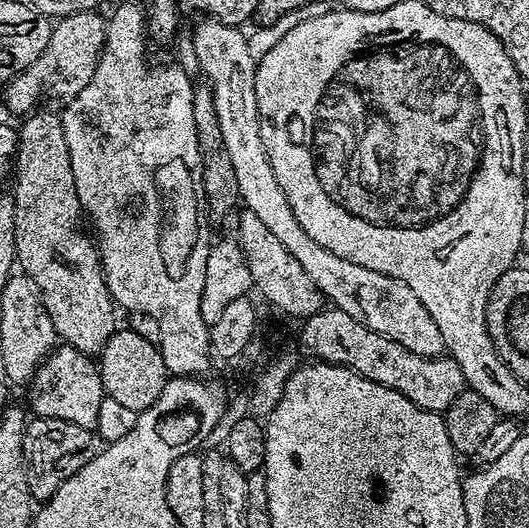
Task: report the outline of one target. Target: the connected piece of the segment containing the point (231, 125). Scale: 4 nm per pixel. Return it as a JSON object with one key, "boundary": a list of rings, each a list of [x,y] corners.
{"boundary":[[[216,19],[206,20],[195,29],[193,53],[211,81],[210,90],[216,116],[219,117],[219,129],[222,130],[227,153],[230,154],[231,165],[238,178],[242,206],[255,213],[283,244],[287,253],[291,253],[291,257],[295,257],[295,261],[303,265],[313,284],[321,290],[328,302],[329,299],[333,302],[330,304],[336,310],[355,317],[355,321],[367,325],[367,329],[375,329],[375,333],[383,337],[391,337],[391,341],[399,341],[403,349],[422,355],[425,359],[444,356],[446,350],[439,325],[431,321],[427,305],[423,305],[423,301],[419,301],[419,297],[411,293],[408,285],[403,285],[403,281],[387,273],[363,269],[363,265],[355,265],[355,261],[347,261],[331,253],[331,249],[323,249],[323,245],[319,245],[319,241],[315,241],[315,237],[310,237],[307,229],[299,225],[299,217],[295,217],[291,201],[287,201],[287,195],[283,193],[270,163],[263,134],[263,120],[258,111],[258,97],[255,95],[258,62],[250,49],[248,36],[238,27],[228,26]]]}

